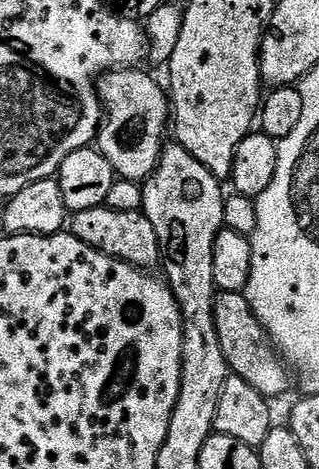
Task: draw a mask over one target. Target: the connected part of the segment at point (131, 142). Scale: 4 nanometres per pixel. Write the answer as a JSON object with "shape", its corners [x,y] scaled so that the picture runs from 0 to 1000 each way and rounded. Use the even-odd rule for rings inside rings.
{"shape":[[[361,149],[304,164],[307,209],[339,254],[310,271],[301,313],[313,328],[326,328],[326,337],[339,337],[339,345],[351,345],[361,369],[379,382],[455,388],[495,358],[495,339],[514,313],[508,288],[517,281],[524,288],[539,256],[539,224],[524,190],[511,181],[505,188],[464,156],[433,151],[445,149]]]}

